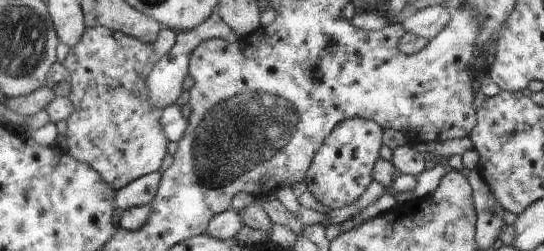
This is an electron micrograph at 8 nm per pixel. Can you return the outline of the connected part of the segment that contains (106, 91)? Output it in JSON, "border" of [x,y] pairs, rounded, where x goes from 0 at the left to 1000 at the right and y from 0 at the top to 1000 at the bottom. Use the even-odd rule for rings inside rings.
{"border":[[[175,104],[175,112],[162,112],[162,127],[156,135],[154,159],[143,183],[129,187],[125,223],[121,227],[118,255],[127,271],[131,287],[131,335],[134,335],[136,359],[131,363],[131,394],[142,414],[140,442],[134,454],[132,474],[125,482],[125,530],[121,534],[123,566],[127,570],[127,602],[132,622],[138,622],[142,637],[171,661],[178,677],[178,689],[189,709],[193,733],[200,733],[211,757],[221,757],[226,741],[233,741],[241,725],[268,701],[270,693],[292,681],[300,633],[309,614],[307,578],[309,558],[296,518],[294,466],[300,458],[298,438],[285,430],[278,406],[278,390],[272,382],[270,315],[279,291],[279,275],[294,231],[285,215],[285,199],[278,175],[270,175],[265,163],[252,155],[250,147],[230,139],[226,127],[211,127],[193,104]]]}

